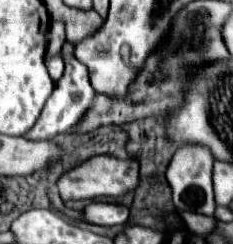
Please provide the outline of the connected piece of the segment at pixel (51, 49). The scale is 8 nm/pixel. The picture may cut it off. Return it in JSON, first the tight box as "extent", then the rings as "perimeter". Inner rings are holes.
{"extent":[46,21,65,56],"perimeter":[[[52,21],[46,33],[46,55],[53,56],[60,52],[65,41],[65,25],[61,21]]]}

